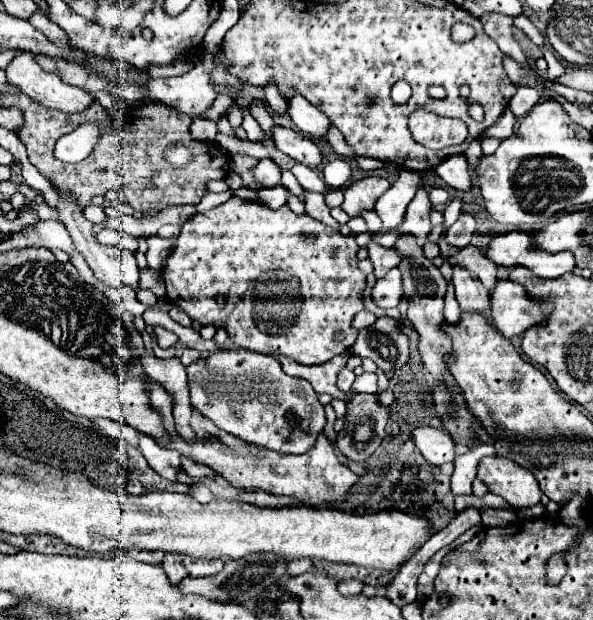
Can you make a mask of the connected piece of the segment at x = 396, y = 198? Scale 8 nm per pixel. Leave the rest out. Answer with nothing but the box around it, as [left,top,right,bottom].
[375,169,421,231]

